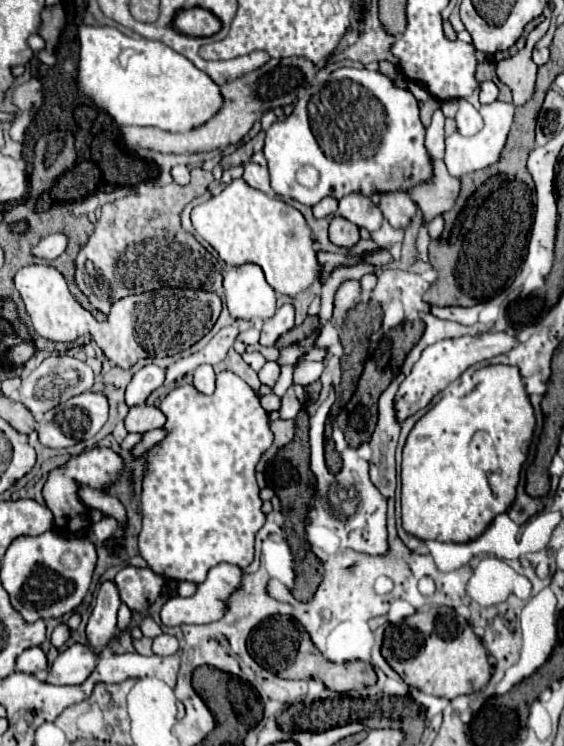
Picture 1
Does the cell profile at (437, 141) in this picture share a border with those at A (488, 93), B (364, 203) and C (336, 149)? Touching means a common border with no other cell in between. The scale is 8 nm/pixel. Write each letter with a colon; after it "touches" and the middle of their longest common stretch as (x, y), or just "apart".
A: apart
B: apart
C: touches (425, 147)

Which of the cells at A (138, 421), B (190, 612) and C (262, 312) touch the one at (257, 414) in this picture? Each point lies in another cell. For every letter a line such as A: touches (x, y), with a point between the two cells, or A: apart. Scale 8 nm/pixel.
A: touches (163, 415)
B: touches (216, 565)
C: apart

